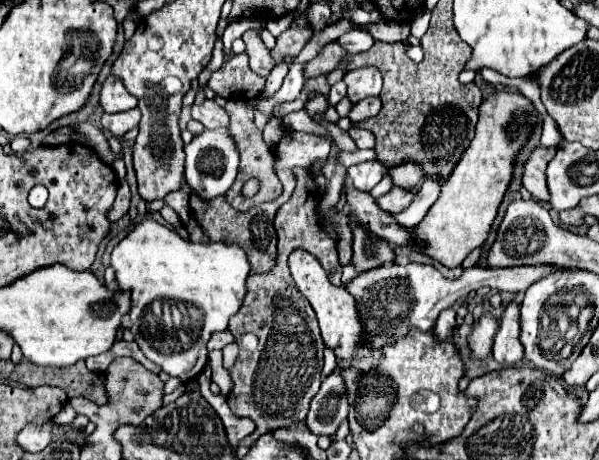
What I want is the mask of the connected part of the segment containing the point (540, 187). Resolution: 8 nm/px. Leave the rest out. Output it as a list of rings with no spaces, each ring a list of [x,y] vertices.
[[[536,147],[522,167],[522,183],[536,201],[548,201],[548,187],[544,181],[544,167],[556,155],[556,147]]]

